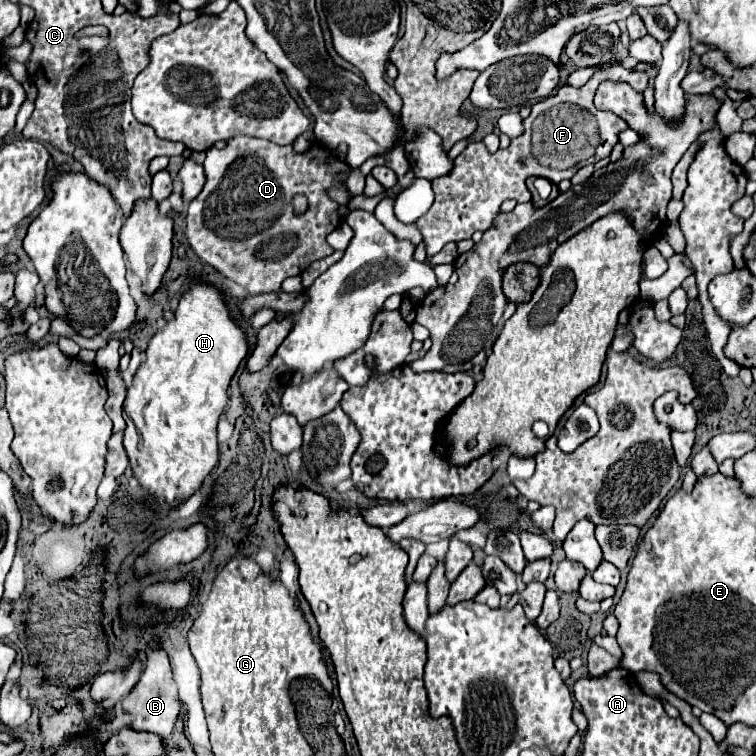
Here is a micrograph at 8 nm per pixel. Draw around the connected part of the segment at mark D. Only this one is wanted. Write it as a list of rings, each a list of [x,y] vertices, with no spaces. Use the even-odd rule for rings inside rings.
[[[234,136],[226,142],[226,148],[210,148],[204,160],[206,184],[204,190],[190,202],[186,214],[186,236],[194,252],[212,268],[222,272],[232,282],[244,286],[252,296],[264,292],[280,292],[280,286],[290,276],[300,276],[314,260],[330,256],[334,250],[326,242],[326,236],[340,224],[338,202],[328,196],[338,174],[348,174],[350,166],[342,162],[334,150],[318,140],[312,140],[306,152],[296,152],[292,144],[278,146],[274,142],[254,136]],[[304,194],[308,208],[304,214],[296,214],[292,198]]]

